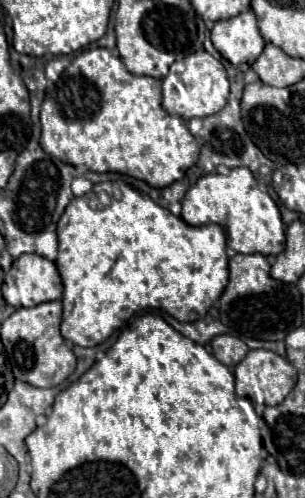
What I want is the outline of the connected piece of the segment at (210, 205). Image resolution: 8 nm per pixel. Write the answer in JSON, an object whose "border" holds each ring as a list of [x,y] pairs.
{"border":[[[246,167],[230,169],[228,175],[202,175],[182,199],[182,219],[188,225],[222,225],[228,235],[228,247],[232,247],[238,253],[278,255],[284,249],[286,237],[278,205],[266,191],[258,189],[254,175]]]}

